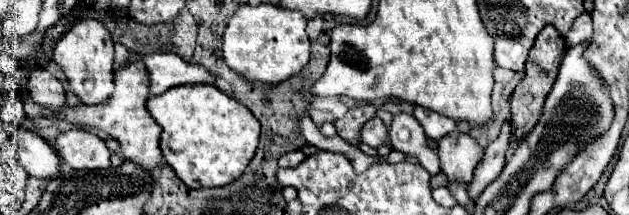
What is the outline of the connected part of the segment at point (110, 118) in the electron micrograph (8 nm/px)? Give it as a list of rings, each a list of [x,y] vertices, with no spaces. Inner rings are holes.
[[[133,55],[125,67],[115,69],[115,91],[107,103],[93,105],[93,107],[87,107],[87,105],[67,107],[63,117],[71,123],[103,129],[105,133],[109,133],[113,139],[117,139],[121,143],[123,159],[135,161],[137,165],[145,167],[147,171],[153,171],[155,167],[159,167],[163,163],[163,155],[159,149],[161,127],[147,111],[147,99],[149,99],[149,75],[147,75],[145,65],[141,63],[141,57]]]

